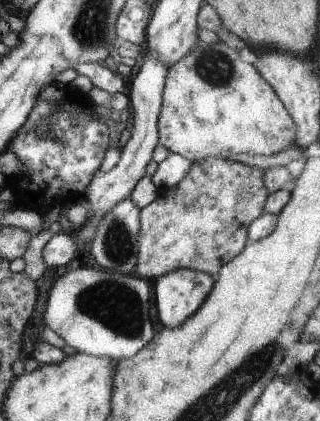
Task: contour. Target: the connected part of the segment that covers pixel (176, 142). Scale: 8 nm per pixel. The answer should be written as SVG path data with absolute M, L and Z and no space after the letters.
M197 41L197 44L186 53L183 58L180 58L175 64L167 69L162 90L162 99L160 102L160 111L158 114L157 130L158 143L164 146L169 153L177 153L185 159L196 161L204 157L214 157L217 155L230 155L245 153L254 157L255 155L270 155L287 149L293 142L296 126L286 111L284 104L279 100L275 91L269 86L269 83L258 74L255 67L245 63L239 58L238 51L229 48L223 41L218 41L215 44L207 44L203 41Z

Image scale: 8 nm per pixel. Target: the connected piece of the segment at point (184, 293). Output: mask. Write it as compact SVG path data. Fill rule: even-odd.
M175 269L153 282L155 310L163 327L180 325L201 306L210 293L214 278L191 269Z

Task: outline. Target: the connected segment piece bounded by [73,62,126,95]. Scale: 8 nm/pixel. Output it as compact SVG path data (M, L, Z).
M107 62L79 63L73 70L78 75L85 75L92 86L101 88L111 95L121 92L126 86L121 75Z

